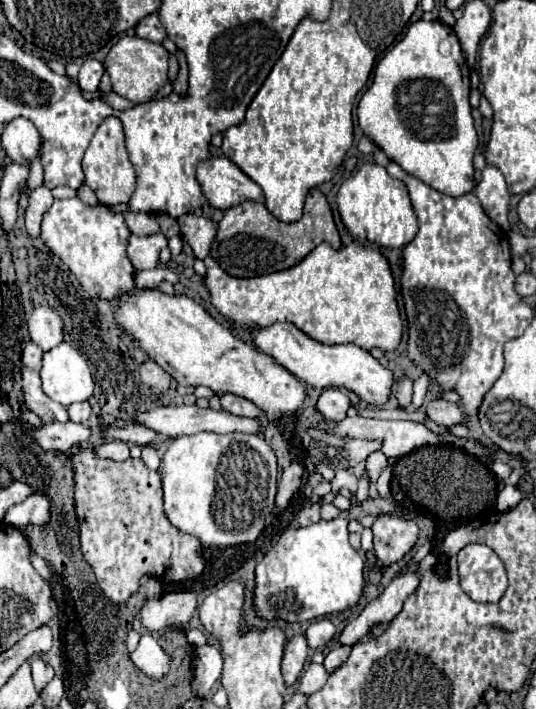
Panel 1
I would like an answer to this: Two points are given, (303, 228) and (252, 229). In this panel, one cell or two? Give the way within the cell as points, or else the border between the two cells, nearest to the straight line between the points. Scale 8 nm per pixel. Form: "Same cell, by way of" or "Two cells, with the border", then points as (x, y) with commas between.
Same cell, by way of (277, 233)

